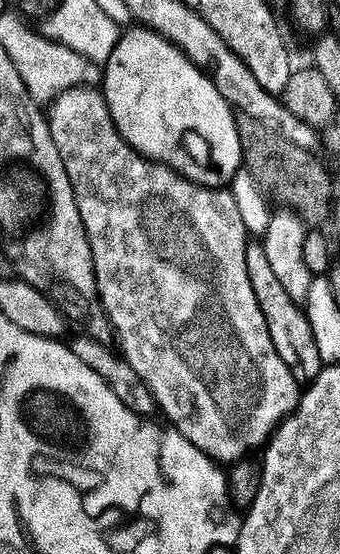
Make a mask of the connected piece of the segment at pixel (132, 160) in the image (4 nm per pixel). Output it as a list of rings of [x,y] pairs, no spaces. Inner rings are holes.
[[[83,85],[62,91],[49,104],[48,122],[52,141],[56,149],[60,149],[60,157],[66,163],[66,172],[72,181],[76,205],[80,209],[80,217],[88,233],[88,245],[92,249],[98,299],[108,317],[116,343],[118,339],[116,347],[122,358],[128,361],[128,365],[132,365],[132,369],[136,369],[136,377],[140,377],[140,381],[148,385],[152,397],[158,403],[158,411],[166,414],[165,422],[188,441],[192,441],[196,449],[205,451],[211,459],[222,465],[231,465],[256,452],[254,450],[257,447],[258,450],[265,448],[270,436],[274,434],[274,428],[297,405],[300,385],[292,377],[288,365],[280,361],[280,353],[276,353],[272,337],[268,337],[268,325],[264,321],[264,313],[260,313],[256,293],[252,293],[252,281],[248,281],[248,269],[244,265],[248,232],[244,221],[240,221],[240,209],[236,209],[232,193],[222,187],[202,187],[198,183],[192,183],[166,164],[145,158],[135,147],[129,147],[116,129],[112,113],[108,113],[106,99],[97,86]]]

